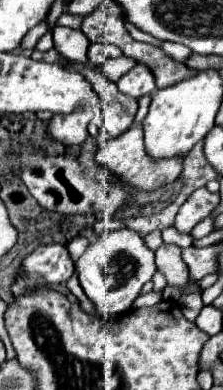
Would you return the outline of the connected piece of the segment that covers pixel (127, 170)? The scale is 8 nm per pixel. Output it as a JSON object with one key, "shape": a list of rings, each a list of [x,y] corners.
{"shape":[[[149,95],[141,97],[139,99],[139,111],[135,115],[135,123],[127,129],[127,133],[119,135],[115,139],[109,139],[107,145],[103,149],[99,149],[95,155],[95,161],[103,163],[111,173],[119,175],[121,181],[129,183],[131,187],[145,189],[145,191],[151,191],[151,189],[157,189],[165,183],[175,181],[183,171],[183,159],[159,159],[159,163],[155,163],[155,159],[149,159],[149,155],[145,151],[145,143],[143,143],[143,119],[147,115],[149,103],[151,103]]]}

